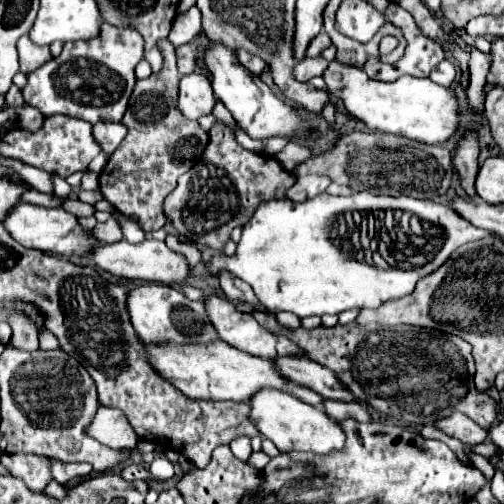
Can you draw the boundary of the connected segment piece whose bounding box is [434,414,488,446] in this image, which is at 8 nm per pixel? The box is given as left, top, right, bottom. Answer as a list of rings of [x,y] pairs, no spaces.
[[[452,414],[448,418],[442,418],[438,422],[434,422],[436,428],[440,428],[444,434],[458,438],[464,444],[480,444],[486,440],[488,432],[484,428],[480,428],[476,422],[472,422],[470,418],[466,418],[464,414]]]

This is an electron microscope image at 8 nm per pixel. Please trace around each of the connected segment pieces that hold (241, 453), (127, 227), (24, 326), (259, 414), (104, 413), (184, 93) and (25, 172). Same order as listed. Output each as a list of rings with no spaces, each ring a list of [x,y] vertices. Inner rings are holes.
[[[246,436],[238,437],[230,443],[230,448],[238,459],[246,462],[252,453],[250,438]]]
[[[113,210],[111,215],[120,223],[122,236],[124,236],[124,240],[126,240],[126,242],[132,242],[132,244],[136,244],[136,242],[142,242],[142,240],[146,240],[146,234],[140,230],[140,226],[134,226],[134,221],[125,219],[116,210]]]
[[[14,310],[8,316],[8,322],[12,326],[12,338],[10,338],[8,346],[28,350],[28,352],[38,350],[38,330],[22,312]]]
[[[258,390],[254,398],[248,402],[250,412],[248,418],[254,422],[260,434],[276,444],[280,452],[288,450],[302,450],[314,454],[328,454],[332,450],[340,450],[344,446],[344,432],[336,424],[336,420],[328,418],[320,408],[314,408],[290,392],[284,390]]]
[[[102,404],[98,406],[98,412],[90,426],[86,426],[86,434],[114,450],[134,448],[138,444],[138,436],[130,428],[126,414],[122,414],[122,410],[114,410]]]
[[[192,72],[182,76],[180,92],[178,92],[178,108],[190,120],[198,120],[204,114],[212,112],[214,106],[214,92],[210,80],[200,72]]]
[[[4,158],[4,166],[14,168],[28,184],[32,184],[32,188],[36,188],[40,192],[54,192],[54,182],[52,182],[52,178],[44,170],[32,168],[32,166],[22,164],[18,160],[6,160],[6,158]]]

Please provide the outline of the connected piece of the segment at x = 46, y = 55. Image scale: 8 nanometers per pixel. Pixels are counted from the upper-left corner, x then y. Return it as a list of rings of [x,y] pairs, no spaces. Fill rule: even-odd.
[[[24,36],[20,42],[18,42],[18,52],[20,52],[20,70],[22,72],[32,72],[36,68],[40,68],[44,62],[48,62],[52,56],[50,56],[50,50],[46,46],[34,46],[30,44],[28,36]]]

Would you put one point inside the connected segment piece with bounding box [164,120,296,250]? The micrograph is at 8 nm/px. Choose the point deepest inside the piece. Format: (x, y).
(221, 191)

